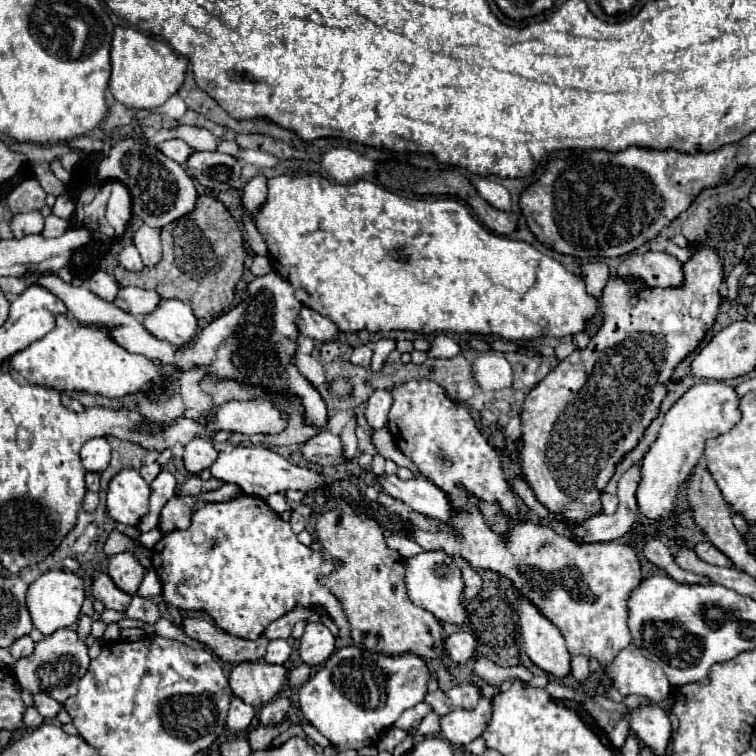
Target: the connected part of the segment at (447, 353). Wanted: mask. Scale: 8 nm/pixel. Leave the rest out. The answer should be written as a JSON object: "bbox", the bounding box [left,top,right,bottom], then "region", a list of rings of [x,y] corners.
{"bbox":[429,334,461,358],"region":[[[439,334],[431,342],[431,350],[429,350],[431,358],[455,358],[459,354],[461,354],[459,344],[455,344],[453,338],[449,338],[447,334]]]}

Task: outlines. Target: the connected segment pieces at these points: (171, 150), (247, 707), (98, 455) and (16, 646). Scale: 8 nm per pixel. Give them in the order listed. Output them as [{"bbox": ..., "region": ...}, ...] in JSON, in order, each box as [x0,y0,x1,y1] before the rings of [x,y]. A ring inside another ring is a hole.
[{"bbox":[157,138,191,164],"region":[[[179,138],[165,140],[165,142],[157,144],[157,150],[159,150],[159,152],[163,152],[167,158],[175,160],[177,164],[183,164],[183,162],[185,162],[185,158],[189,158],[189,154],[191,154],[191,148],[189,148],[183,140],[179,140]]]},{"bbox":[227,698,255,732],"region":[[[233,698],[231,708],[229,708],[229,716],[227,716],[227,726],[233,732],[247,730],[253,716],[255,716],[255,708],[251,704],[245,704],[241,698]]]},{"bbox":[81,438,111,472],"region":[[[91,438],[83,448],[81,448],[81,462],[83,468],[89,472],[101,472],[107,468],[111,458],[111,448],[105,438]]]},{"bbox":[9,636,35,660],"region":[[[21,636],[17,642],[13,642],[9,652],[17,660],[17,658],[23,658],[23,656],[29,656],[33,652],[33,648],[35,648],[35,642],[29,636]]]}]

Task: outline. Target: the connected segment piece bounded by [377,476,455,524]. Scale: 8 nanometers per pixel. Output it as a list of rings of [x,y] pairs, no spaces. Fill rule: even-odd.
[[[381,476],[377,482],[383,486],[383,490],[411,506],[415,512],[425,514],[429,518],[435,518],[443,524],[449,524],[455,508],[449,500],[449,494],[443,492],[439,486],[435,486],[427,478],[411,478],[411,480],[399,480],[397,476]]]

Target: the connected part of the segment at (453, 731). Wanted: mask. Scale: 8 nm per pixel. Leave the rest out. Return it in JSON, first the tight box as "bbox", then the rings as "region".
{"bbox":[439,698,493,746],"region":[[[481,698],[475,710],[453,710],[439,718],[441,736],[457,746],[469,744],[473,738],[481,736],[489,724],[493,712],[491,698]]]}

